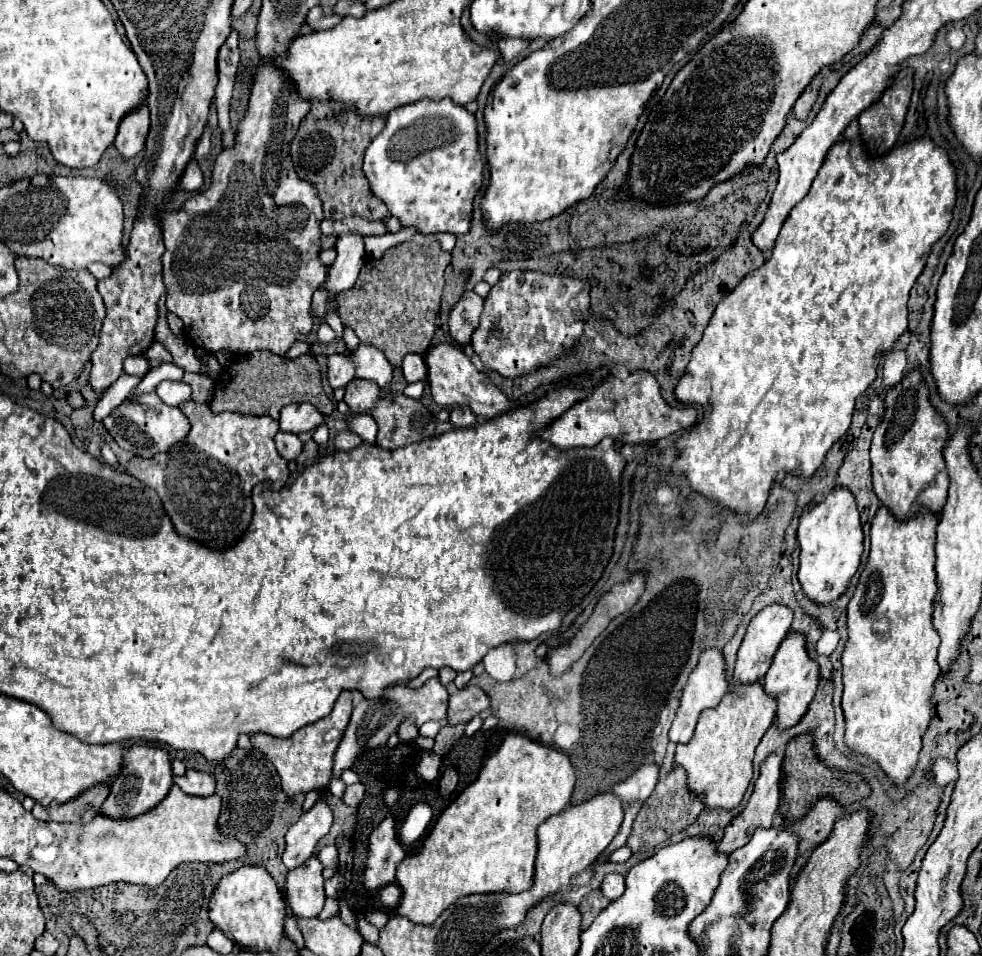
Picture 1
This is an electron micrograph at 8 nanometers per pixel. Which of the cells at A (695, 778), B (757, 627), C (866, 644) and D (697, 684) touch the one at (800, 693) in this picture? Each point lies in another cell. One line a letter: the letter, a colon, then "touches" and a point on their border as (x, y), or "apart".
A: touches (770, 697)
B: touches (774, 654)
C: apart
D: apart

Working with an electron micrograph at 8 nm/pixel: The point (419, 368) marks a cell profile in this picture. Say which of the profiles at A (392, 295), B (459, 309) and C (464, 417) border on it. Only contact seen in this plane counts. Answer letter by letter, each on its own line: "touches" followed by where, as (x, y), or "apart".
A: touches (406, 354)
B: apart
C: apart

